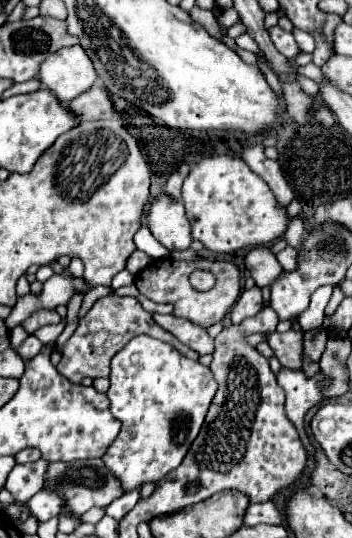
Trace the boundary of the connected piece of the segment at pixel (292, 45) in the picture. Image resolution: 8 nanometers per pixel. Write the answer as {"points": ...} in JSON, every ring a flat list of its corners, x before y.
{"points":[[280,26,270,28,270,38,272,38,276,50,278,50,282,56,286,56,286,58,296,58,296,56,300,54,300,48,298,48,294,36,292,36,290,32,284,32]]}

